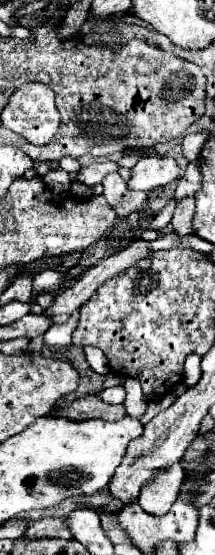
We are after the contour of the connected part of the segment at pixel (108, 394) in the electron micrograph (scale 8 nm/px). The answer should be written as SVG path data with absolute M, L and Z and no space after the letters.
M109 387L109 389L103 389L103 391L99 393L99 397L101 397L105 403L117 405L117 403L123 403L123 399L125 399L125 389L123 389L123 387Z

